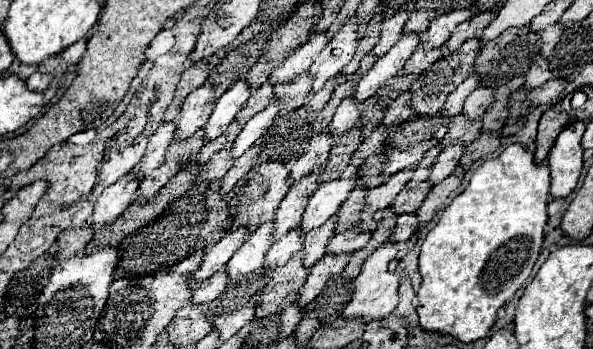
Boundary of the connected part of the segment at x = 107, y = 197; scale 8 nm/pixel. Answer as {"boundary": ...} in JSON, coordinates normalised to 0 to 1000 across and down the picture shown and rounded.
{"boundary":[[[224,496],[207,501],[197,524],[184,530],[164,570],[153,616],[153,650],[167,662],[174,645],[191,639],[228,570],[234,513]]]}

